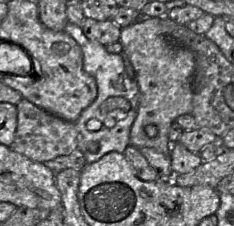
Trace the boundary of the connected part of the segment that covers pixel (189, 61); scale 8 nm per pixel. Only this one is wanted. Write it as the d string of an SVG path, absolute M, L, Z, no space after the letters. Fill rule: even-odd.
M141 17L130 26L121 29L119 42L133 66L139 87L138 109L130 130L130 143L137 148L151 147L165 155L170 155L172 143L168 136L171 124L179 116L192 112L192 80L195 71L195 56L189 49L172 43L162 33L161 20L164 20L164 17Z

